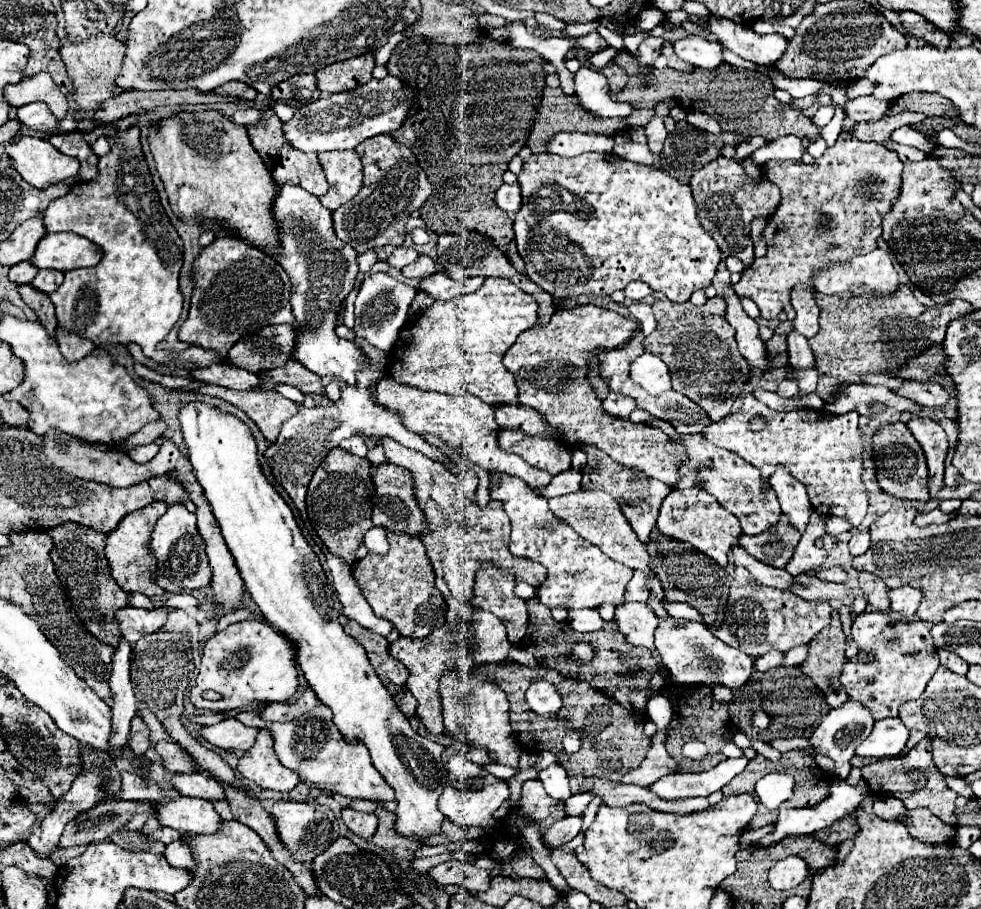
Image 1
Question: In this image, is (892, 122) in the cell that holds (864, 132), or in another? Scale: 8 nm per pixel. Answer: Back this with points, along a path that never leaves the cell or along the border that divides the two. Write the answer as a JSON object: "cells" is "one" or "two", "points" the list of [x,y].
{"cells":"one","points":[[879,127]]}

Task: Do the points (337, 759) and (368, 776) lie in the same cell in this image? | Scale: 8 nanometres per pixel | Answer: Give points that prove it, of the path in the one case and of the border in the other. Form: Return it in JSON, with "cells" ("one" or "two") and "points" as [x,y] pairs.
{"cells":"one","points":[[357,761]]}

